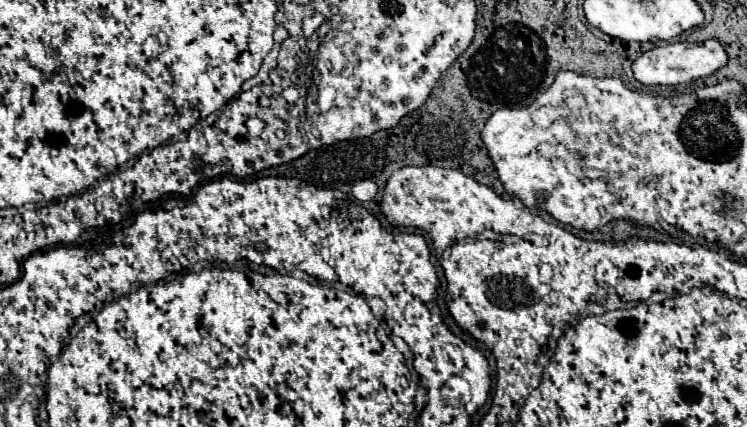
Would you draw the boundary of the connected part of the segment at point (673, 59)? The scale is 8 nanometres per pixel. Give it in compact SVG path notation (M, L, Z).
M717 39L703 43L669 43L663 47L653 47L633 61L633 77L641 85L681 85L695 81L699 77L709 77L727 63L725 47Z

